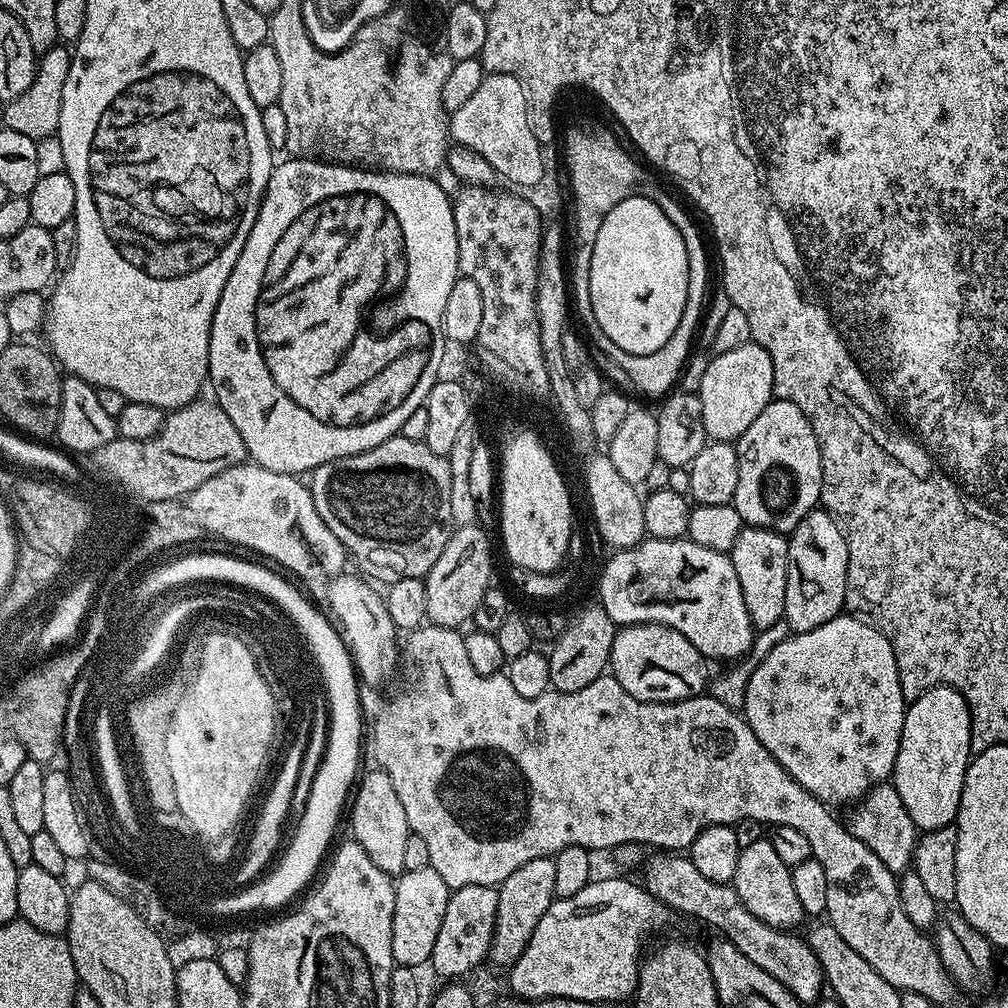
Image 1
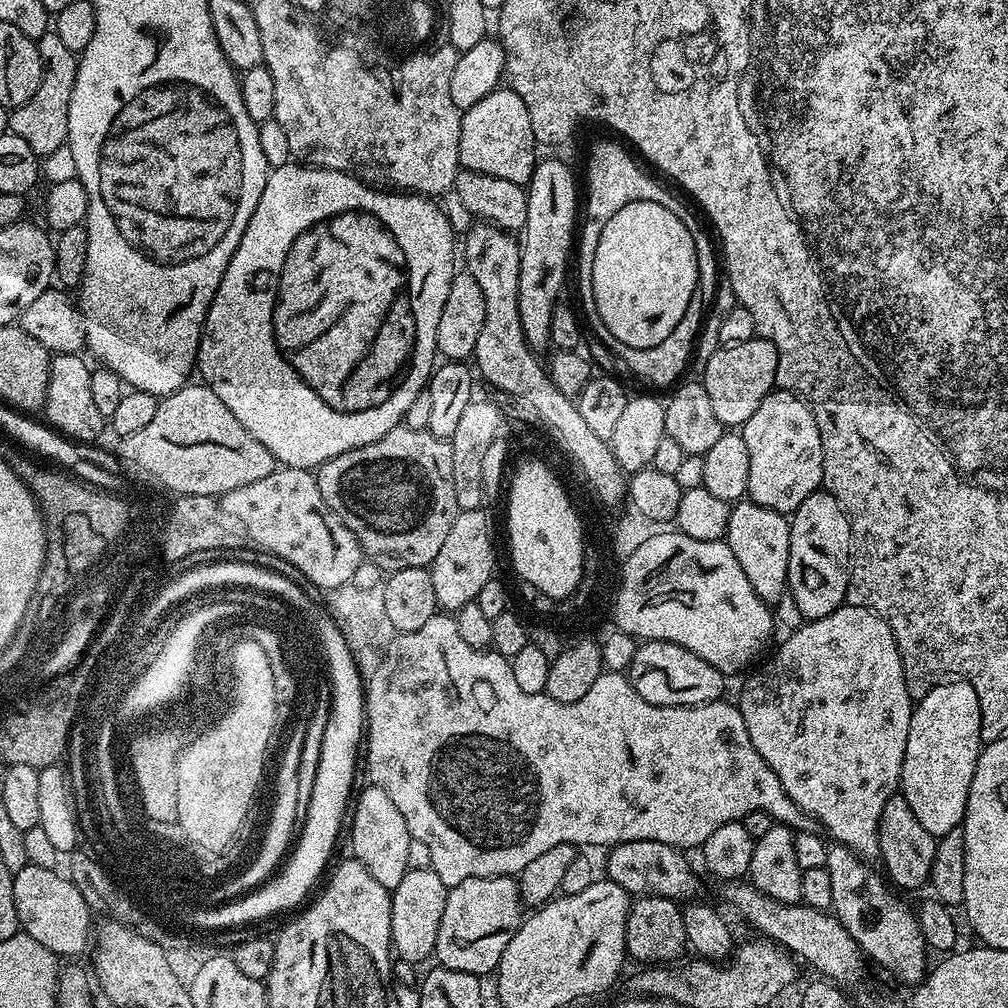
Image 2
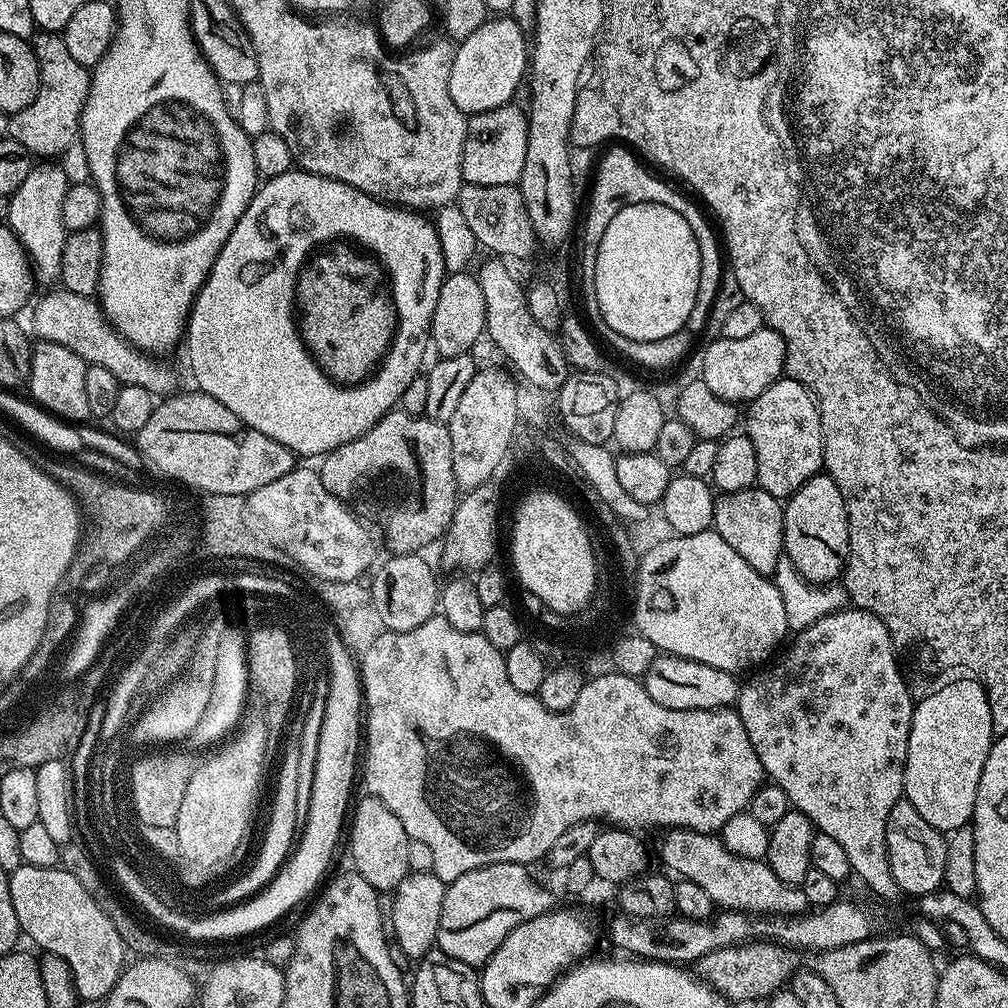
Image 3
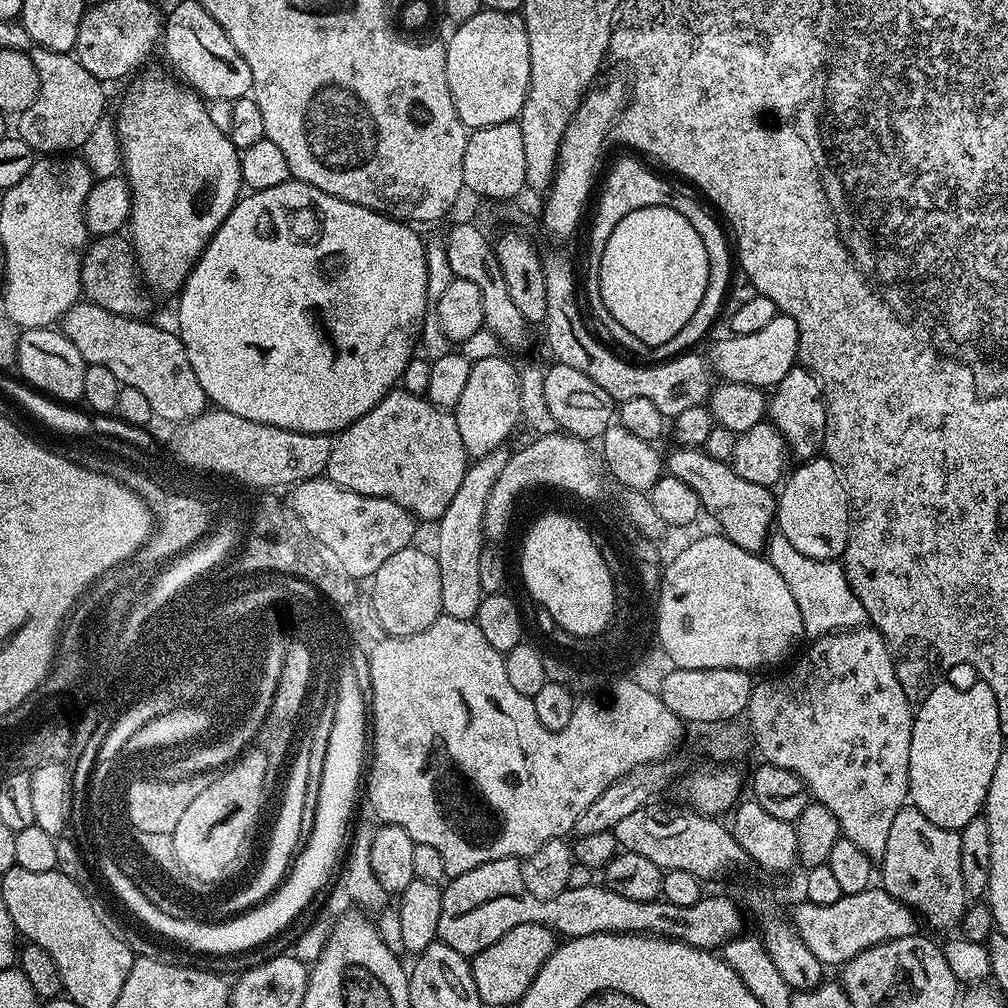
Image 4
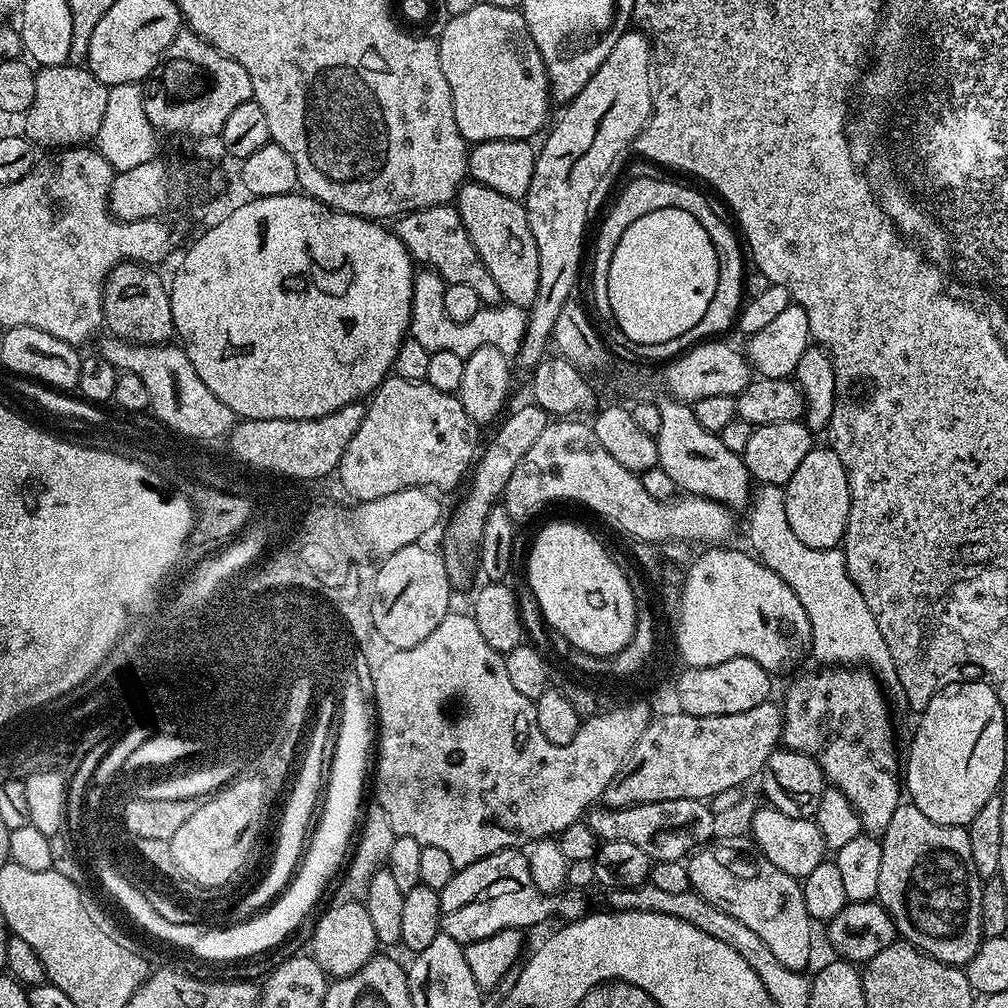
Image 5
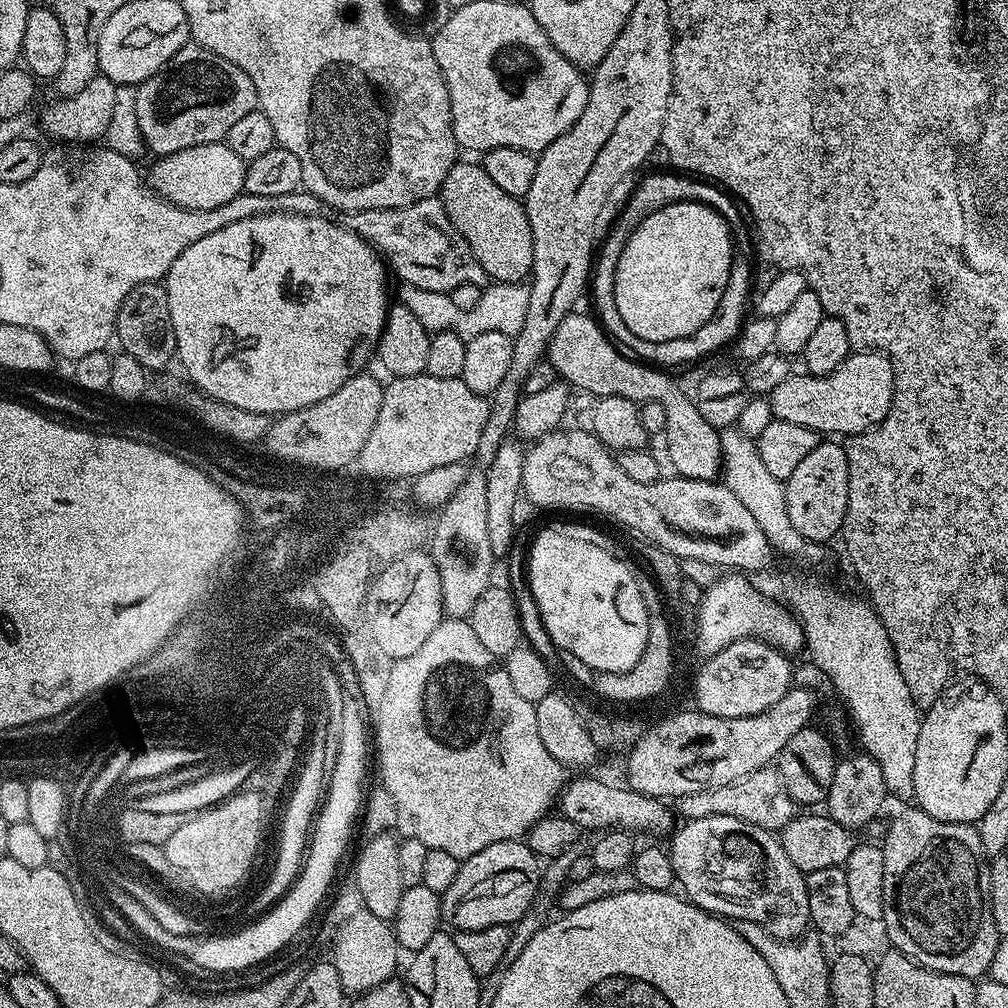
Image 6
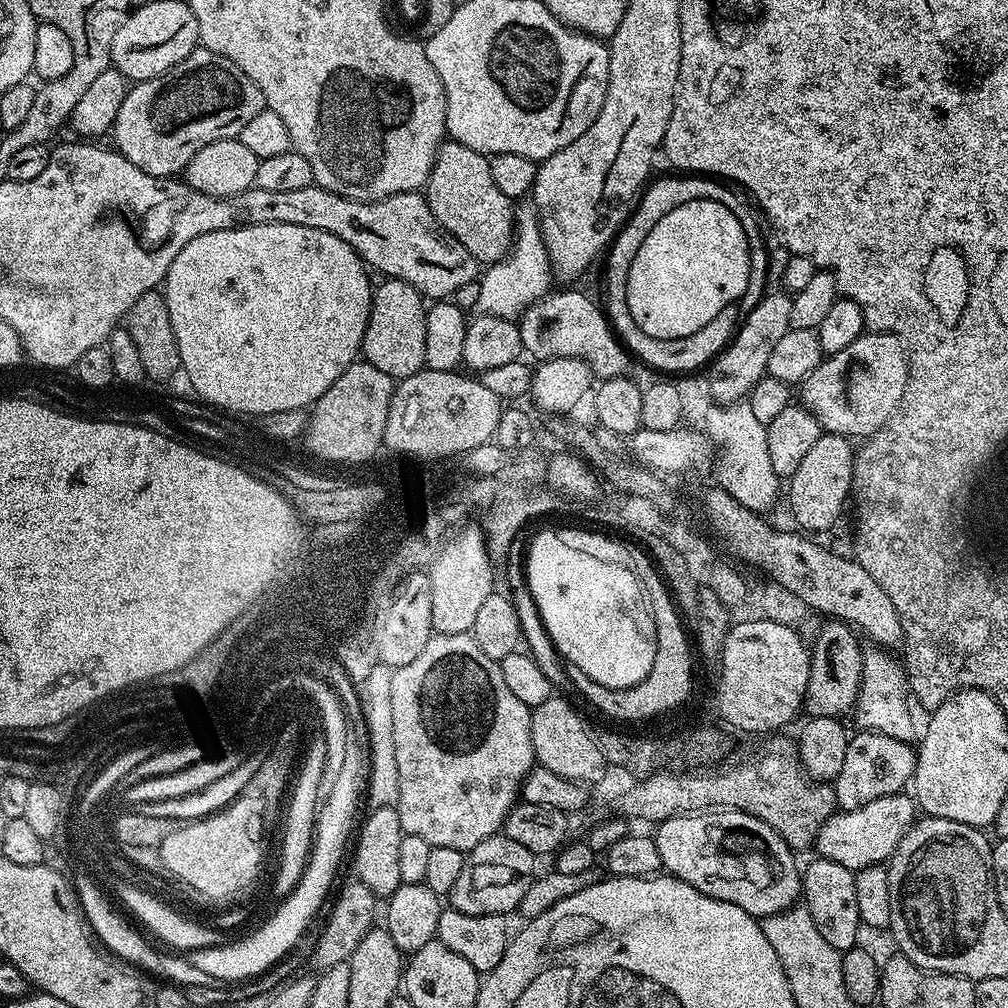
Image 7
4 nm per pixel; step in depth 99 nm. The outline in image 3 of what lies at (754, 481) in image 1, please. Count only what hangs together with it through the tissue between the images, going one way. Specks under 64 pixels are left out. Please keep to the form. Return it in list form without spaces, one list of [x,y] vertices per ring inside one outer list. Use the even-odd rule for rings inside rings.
[[[775,380],[746,408],[746,435],[756,450],[758,474],[756,484],[777,498],[795,494],[824,466],[824,435],[820,421],[820,405],[805,384],[797,380]]]

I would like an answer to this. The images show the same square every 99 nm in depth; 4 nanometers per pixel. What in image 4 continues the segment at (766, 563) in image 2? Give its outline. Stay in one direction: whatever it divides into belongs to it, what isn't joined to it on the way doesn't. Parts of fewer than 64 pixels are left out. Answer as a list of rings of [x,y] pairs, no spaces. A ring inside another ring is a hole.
[[[676,446],[672,453],[667,453],[666,472],[674,478],[682,478],[682,482],[686,482],[686,486],[698,494],[701,509],[716,519],[716,528],[730,542],[748,552],[760,554],[765,551],[776,519],[777,497],[772,488],[758,486],[758,482],[746,482],[746,478],[738,478],[731,463],[718,462],[698,448]]]

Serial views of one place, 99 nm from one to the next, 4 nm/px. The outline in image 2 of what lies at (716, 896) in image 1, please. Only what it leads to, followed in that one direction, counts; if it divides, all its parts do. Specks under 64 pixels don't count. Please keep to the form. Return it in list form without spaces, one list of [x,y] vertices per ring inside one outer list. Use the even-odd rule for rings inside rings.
[[[635,840],[611,845],[607,852],[607,879],[622,886],[633,897],[661,896],[677,902],[688,902],[700,888],[687,858],[684,857],[687,855],[681,849],[671,848],[669,844],[653,840]]]

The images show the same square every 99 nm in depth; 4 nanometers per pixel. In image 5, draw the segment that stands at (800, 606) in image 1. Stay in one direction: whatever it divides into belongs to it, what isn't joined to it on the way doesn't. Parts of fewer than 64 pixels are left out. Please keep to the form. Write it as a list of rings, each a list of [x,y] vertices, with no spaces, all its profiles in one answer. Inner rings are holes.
[[[814,446],[806,458],[802,458],[798,470],[794,470],[793,476],[783,485],[784,497],[786,498],[786,518],[790,522],[790,530],[798,534],[801,542],[806,542],[806,546],[815,548],[835,548],[843,541],[844,531],[848,529],[848,515],[850,514],[850,486],[848,485],[848,475],[842,466],[842,458],[834,454],[831,446]]]

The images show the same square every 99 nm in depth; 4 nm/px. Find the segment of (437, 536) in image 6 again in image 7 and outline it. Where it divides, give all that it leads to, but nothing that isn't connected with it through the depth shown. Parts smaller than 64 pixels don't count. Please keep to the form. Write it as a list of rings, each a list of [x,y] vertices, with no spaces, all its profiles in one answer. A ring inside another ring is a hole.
[[[464,526],[451,537],[440,558],[427,570],[430,578],[430,622],[433,633],[462,634],[471,633],[474,617],[478,614],[482,602],[494,590],[492,584],[494,561],[488,555],[488,546],[484,530],[480,526]]]

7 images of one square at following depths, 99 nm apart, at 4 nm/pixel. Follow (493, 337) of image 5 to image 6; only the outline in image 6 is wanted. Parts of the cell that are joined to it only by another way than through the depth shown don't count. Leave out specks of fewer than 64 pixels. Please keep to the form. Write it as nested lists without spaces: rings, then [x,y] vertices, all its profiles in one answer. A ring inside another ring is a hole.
[[[489,283],[483,289],[478,298],[478,303],[470,310],[458,310],[452,307],[452,297],[446,292],[431,292],[422,290],[413,284],[404,284],[401,287],[399,303],[406,306],[406,310],[411,310],[414,318],[426,326],[429,334],[438,332],[453,332],[458,334],[466,342],[472,340],[478,334],[487,332],[497,332],[507,336],[516,337],[518,330],[526,322],[526,308],[530,306],[531,287],[527,283],[501,284]]]

